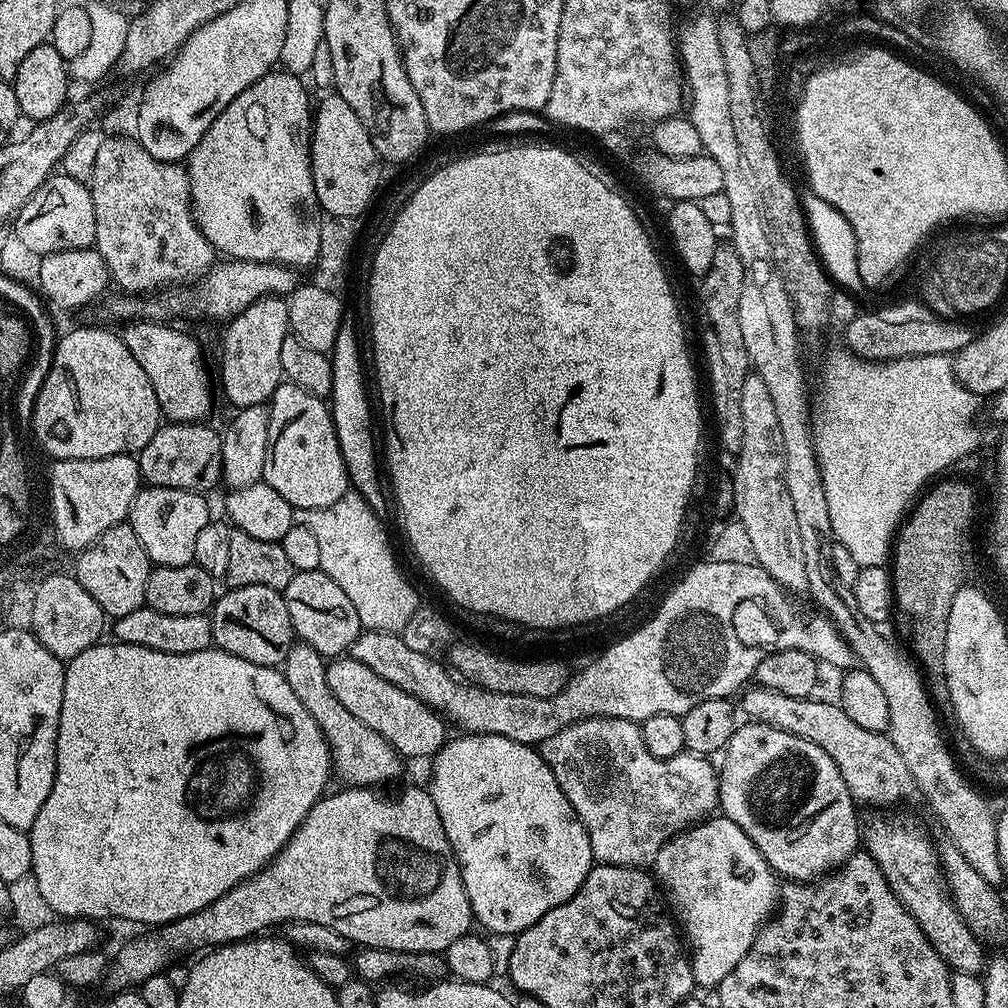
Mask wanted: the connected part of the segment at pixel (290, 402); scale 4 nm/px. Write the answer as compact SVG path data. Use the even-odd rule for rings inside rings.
M282 382L275 390L270 414L270 459L264 467L263 483L269 484L286 502L298 508L325 508L349 491L348 471L338 446L331 407L321 397L302 390L291 382Z

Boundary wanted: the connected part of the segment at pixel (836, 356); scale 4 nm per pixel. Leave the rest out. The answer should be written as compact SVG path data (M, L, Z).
M839 347L825 358L820 368L820 385L817 388L815 385L810 400L812 445L822 474L822 486L826 486L833 537L856 556L861 566L881 566L880 556L889 555L890 534L898 528L896 516L905 515L904 502L915 501L929 481L944 474L939 472L948 472L963 455L980 448L976 415L982 400L962 386L956 377L952 356L926 354L878 361L866 360L847 347Z

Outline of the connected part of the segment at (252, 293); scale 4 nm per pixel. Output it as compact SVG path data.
M221 259L213 263L212 267L204 273L199 281L200 288L193 292L180 290L177 296L168 300L168 308L172 312L189 312L192 316L205 316L208 320L221 320L227 322L233 316L239 316L246 306L261 300L263 296L283 296L296 289L298 283L297 273L286 264L267 264L253 260Z

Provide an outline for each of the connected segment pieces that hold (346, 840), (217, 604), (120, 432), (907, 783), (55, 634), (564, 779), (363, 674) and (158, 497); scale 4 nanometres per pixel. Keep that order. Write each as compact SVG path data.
M344 786L341 787L341 792L336 792L331 796L331 794L325 794L320 797L320 801L318 801L313 808L310 810L310 814L307 818L300 823L300 829L288 839L288 844L286 847L282 849L282 851L277 854L277 856L262 869L261 872L255 872L253 876L251 876L248 880L243 880L241 884L238 886L234 886L234 890L230 890L226 894L222 894L222 898L218 898L215 902L212 903L209 908L203 908L202 910L198 910L194 914L190 914L186 918L182 918L181 920L172 920L169 924L162 924L159 925L155 930L149 931L152 932L149 936L140 936L137 940L132 940L129 944L124 944L121 946L120 949L116 952L116 960L114 956L114 963L109 967L106 973L106 984L109 984L112 987L112 990L132 990L135 989L142 981L146 978L150 978L151 976L158 976L161 975L173 963L172 960L176 956L176 952L184 951L184 952L192 952L195 948L204 948L200 950L208 950L211 949L213 946L219 946L221 944L235 944L238 940L250 940L253 939L261 934L267 933L269 930L275 929L272 928L277 924L277 926L283 926L285 924L292 923L293 920L297 920L298 922L318 922L318 926L330 926L330 930L338 930L338 934L342 934L347 940L351 940L353 945L356 946L363 946L365 948L385 948L386 950L398 950L399 952L439 952L443 953L449 946L451 946L457 938L462 938L463 936L469 935L473 931L474 928L474 917L472 914L472 907L470 906L470 898L466 898L466 886L462 882L462 874L460 873L460 864L456 860L456 855L454 854L454 850L450 846L450 838L446 838L446 826L442 826L442 818L438 818L438 806L434 806L434 798L432 797L431 791L427 787L424 788L404 788L401 790L397 796L383 796L380 793L380 790L377 790L375 787L372 786Z
M242 586L228 588L225 593L225 596L217 595L210 609L213 645L258 666L283 665L294 643L290 610L286 610L283 591L270 586Z
M76 328L61 335L55 343L52 365L46 374L44 385L37 395L30 421L34 440L40 443L57 460L93 460L114 454L139 454L154 438L162 426L160 403L146 378L146 370L138 366L134 354L126 350L123 339L104 328Z
M759 686L749 687L743 696L744 712L748 715L745 717L749 721L769 724L822 746L822 750L826 750L826 754L834 758L842 774L842 782L846 782L853 800L861 805L896 806L899 805L896 804L899 800L913 795L912 775L910 770L906 770L906 762L902 762L902 754L898 754L891 736L858 726L858 722L853 722L847 716L846 710L840 708L839 703L827 704L824 700L816 700L817 698L790 698L786 694L778 694Z
M66 579L48 580L47 584L36 595L31 607L30 631L54 654L65 662L73 660L82 650L90 650L90 646L101 643L103 632L106 632L106 617L102 606L86 594L86 590L77 581Z
M595 716L574 722L558 734L546 738L538 748L540 757L554 770L558 786L574 806L574 814L582 822L590 838L592 859L596 864L613 864L627 868L652 866L662 846L673 836L687 831L717 811L720 802L720 782L711 759L695 752L683 751L674 758L654 758L642 742L640 724L635 720Z
M351 658L333 659L328 664L328 685L334 698L338 698L338 702L342 702L342 706L354 714L354 718L370 726L370 730L378 730L378 734L382 734L382 738L386 738L386 742L390 742L401 757L431 758L446 743L446 721L441 713L406 694L406 690L394 686L386 678L374 674L374 670L362 662Z
M174 488L142 490L128 511L127 524L138 534L138 542L146 550L153 565L191 564L192 547L198 538L198 530L210 519L208 504L199 492L181 492Z

